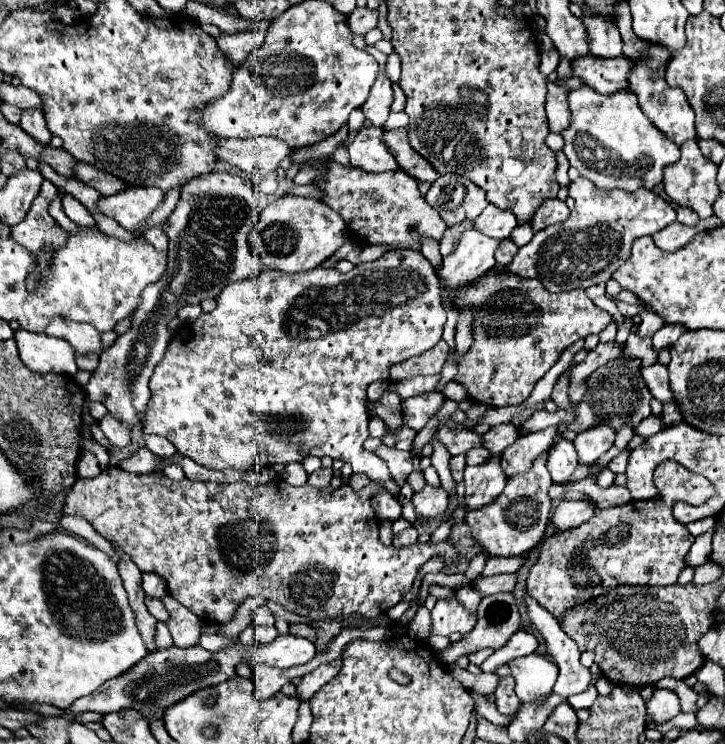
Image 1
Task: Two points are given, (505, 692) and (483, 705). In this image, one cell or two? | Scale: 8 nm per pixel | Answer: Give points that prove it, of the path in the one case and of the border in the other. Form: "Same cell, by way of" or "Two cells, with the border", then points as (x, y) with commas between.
Two cells, with the border (494, 703), (497, 706), (499, 713), (502, 713), (504, 716), (514, 716)

